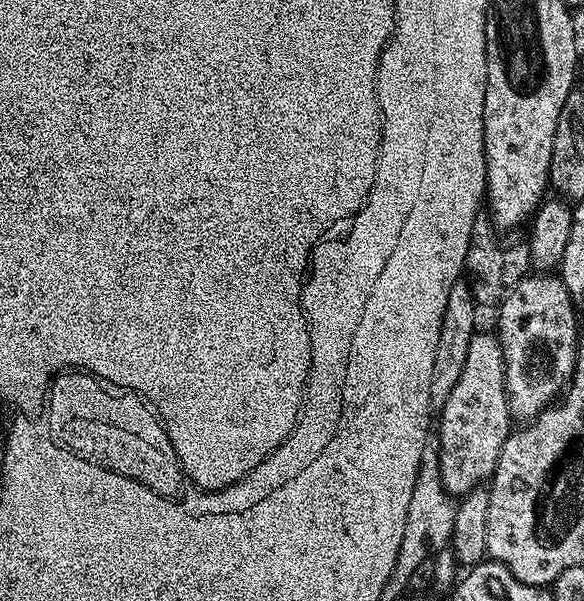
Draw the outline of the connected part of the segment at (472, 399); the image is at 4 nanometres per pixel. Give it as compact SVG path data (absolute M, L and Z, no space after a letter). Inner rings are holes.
M474 332L467 347L467 359L463 363L463 371L455 383L455 387L447 395L445 404L440 406L441 422L435 425L435 441L437 437L437 474L441 477L443 487L454 498L460 499L471 490L478 488L484 479L492 478L497 470L499 455L503 443L511 432L511 414L509 412L509 397L505 393L505 360L501 350L501 339L496 332Z

